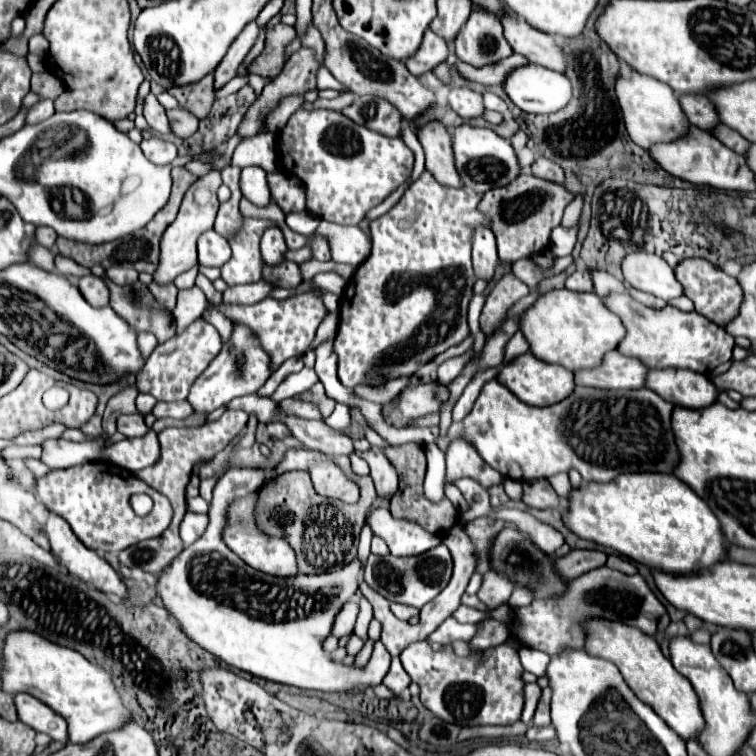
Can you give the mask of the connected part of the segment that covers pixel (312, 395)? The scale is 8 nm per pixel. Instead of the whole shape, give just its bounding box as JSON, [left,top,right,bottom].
[298,382,336,418]

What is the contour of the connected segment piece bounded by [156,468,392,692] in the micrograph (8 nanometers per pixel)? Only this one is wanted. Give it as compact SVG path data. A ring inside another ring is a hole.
M232 468L216 482L208 510L208 528L162 570L156 584L158 598L192 642L224 660L228 666L236 666L266 680L324 692L364 690L380 684L392 660L382 642L374 644L366 668L332 662L322 650L322 640L330 634L334 616L358 590L358 560L336 572L274 578L250 568L224 544L222 530L226 524L226 508L234 500L256 492L264 480L264 470Z

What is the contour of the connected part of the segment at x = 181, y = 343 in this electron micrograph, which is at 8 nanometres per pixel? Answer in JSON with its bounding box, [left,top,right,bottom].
[136,320,222,402]

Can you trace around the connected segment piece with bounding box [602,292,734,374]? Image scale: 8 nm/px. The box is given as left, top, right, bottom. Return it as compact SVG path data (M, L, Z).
M610 292L602 298L602 302L610 312L614 312L622 320L626 328L626 336L622 338L622 344L618 344L616 350L626 356L638 358L648 368L674 366L688 368L700 374L710 374L716 366L732 358L734 338L722 326L714 324L698 312L682 312L674 306L654 310L642 306L626 292Z

